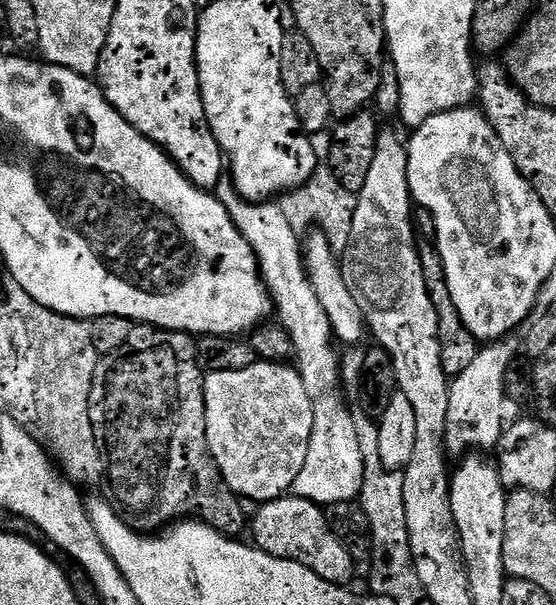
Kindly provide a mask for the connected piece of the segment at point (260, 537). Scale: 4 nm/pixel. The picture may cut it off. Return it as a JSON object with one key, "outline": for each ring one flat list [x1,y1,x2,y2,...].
{"outline":[[285,496,275,498,273,502,265,502,259,507,260,510,256,514,256,519,251,519,250,530,252,526,252,534,255,545,267,552,275,558,289,558,298,564,302,564,306,568,310,568,310,572,314,572,318,576,322,576,322,580,326,580,335,586,347,587,348,581,352,578,352,573,358,570,355,562,353,562,350,552,346,552,344,545,334,536,334,532,328,526,328,515,317,503,298,498,295,496]]}

